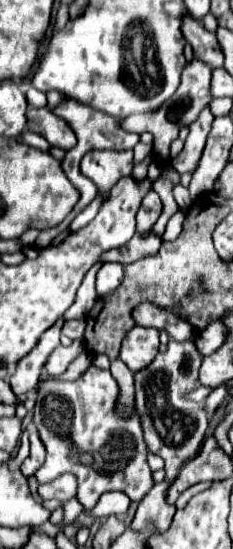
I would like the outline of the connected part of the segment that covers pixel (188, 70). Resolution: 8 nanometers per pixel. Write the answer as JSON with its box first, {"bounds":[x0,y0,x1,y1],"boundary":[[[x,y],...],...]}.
{"bounds":[121,59,211,163],"boundary":[[[197,59],[189,61],[189,65],[185,67],[185,71],[181,75],[181,85],[179,85],[177,93],[173,95],[173,99],[169,99],[169,103],[165,103],[165,107],[161,107],[161,111],[157,115],[153,115],[153,117],[151,115],[131,115],[131,117],[121,121],[121,127],[129,133],[149,131],[153,135],[153,153],[155,153],[155,157],[163,163],[169,163],[171,161],[169,145],[177,139],[179,129],[183,125],[191,125],[193,119],[197,119],[197,115],[201,113],[201,109],[211,103],[209,81],[211,81],[211,67],[205,65],[203,61],[197,61]]]}

